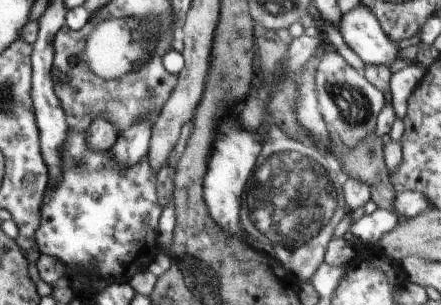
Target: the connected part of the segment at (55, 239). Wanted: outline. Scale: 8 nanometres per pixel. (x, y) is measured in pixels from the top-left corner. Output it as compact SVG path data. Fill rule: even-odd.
M71 128L61 147L60 158L61 180L52 191L46 190L41 203L41 222L34 234L38 251L59 260L64 266L94 266L94 270L100 274L98 278L102 278L94 280L96 286L104 286L120 278L130 280L154 260L158 250L156 234L144 234L156 228L160 216L158 180L156 173L152 172L150 162L144 158L127 169L118 169L109 150L104 153L91 151L87 147L85 132L74 133Z

